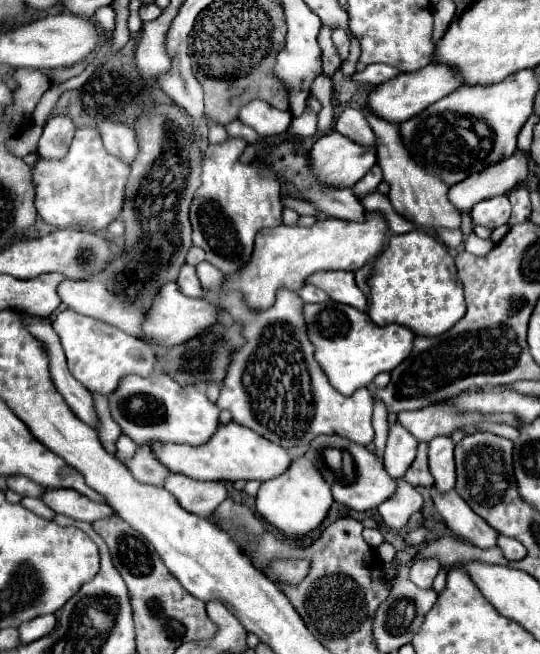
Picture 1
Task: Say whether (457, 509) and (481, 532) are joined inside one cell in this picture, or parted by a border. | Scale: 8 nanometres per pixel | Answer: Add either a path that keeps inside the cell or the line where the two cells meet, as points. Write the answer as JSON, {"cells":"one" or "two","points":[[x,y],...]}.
{"cells":"one","points":[[470,534]]}

